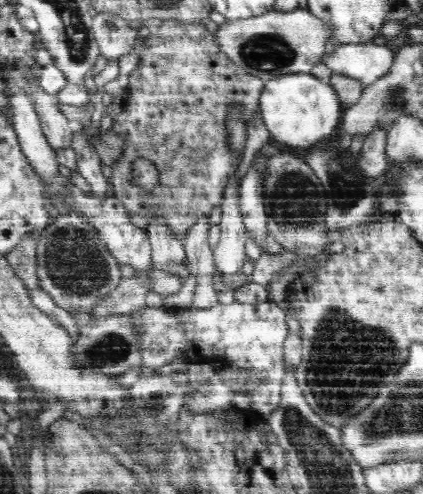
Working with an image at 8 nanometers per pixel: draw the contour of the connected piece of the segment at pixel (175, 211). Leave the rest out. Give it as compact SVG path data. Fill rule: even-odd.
M176 20L163 21L162 26L154 32L158 34L146 40L144 48L140 50L140 60L136 60L140 62L140 66L128 78L128 98L123 100L121 112L112 117L111 132L122 137L124 148L118 162L114 162L109 182L112 186L111 194L126 207L134 226L146 230L154 220L164 220L170 227L170 232L182 240L198 220L211 217L214 206L221 204L229 176L236 172L240 164L238 152L230 147L226 132L226 108L238 96L240 100L236 102L240 102L244 112L250 112L252 118L252 110L256 112L256 108L259 108L259 98L264 91L265 83L256 75L247 74L243 68L223 54L215 42L215 36L200 21L186 24ZM138 158L149 160L158 169L158 184L150 190L140 187L130 175L132 164Z

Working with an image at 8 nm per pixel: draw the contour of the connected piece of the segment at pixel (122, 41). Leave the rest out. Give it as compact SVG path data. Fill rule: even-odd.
M110 12L98 13L93 18L92 27L100 53L108 60L124 56L136 42L136 30L130 30L124 19Z

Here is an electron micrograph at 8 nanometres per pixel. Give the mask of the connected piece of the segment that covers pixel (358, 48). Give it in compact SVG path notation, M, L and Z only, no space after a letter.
M374 43L336 44L324 54L323 62L332 73L358 79L364 86L376 83L391 70L395 54L386 45L378 46Z

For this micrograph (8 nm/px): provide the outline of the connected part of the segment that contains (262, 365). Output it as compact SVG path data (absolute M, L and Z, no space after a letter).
M271 301L216 304L212 308L148 307L127 316L140 337L140 357L146 368L160 368L178 358L190 363L218 360L238 366L243 392L253 398L252 412L266 420L280 404L285 375L284 341L288 334L286 311Z

